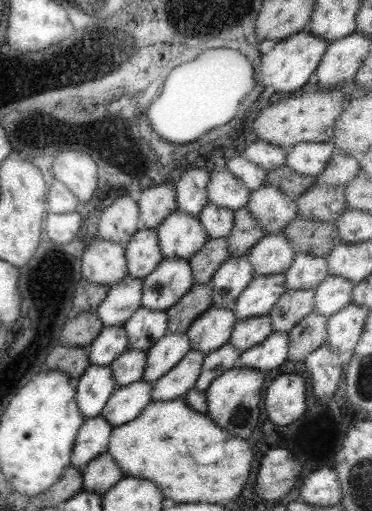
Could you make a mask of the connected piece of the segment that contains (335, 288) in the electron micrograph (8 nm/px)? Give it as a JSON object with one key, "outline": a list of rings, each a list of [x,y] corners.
{"outline":[[[328,276],[321,281],[314,291],[314,313],[327,319],[340,311],[342,307],[351,304],[354,286],[341,277]]]}

